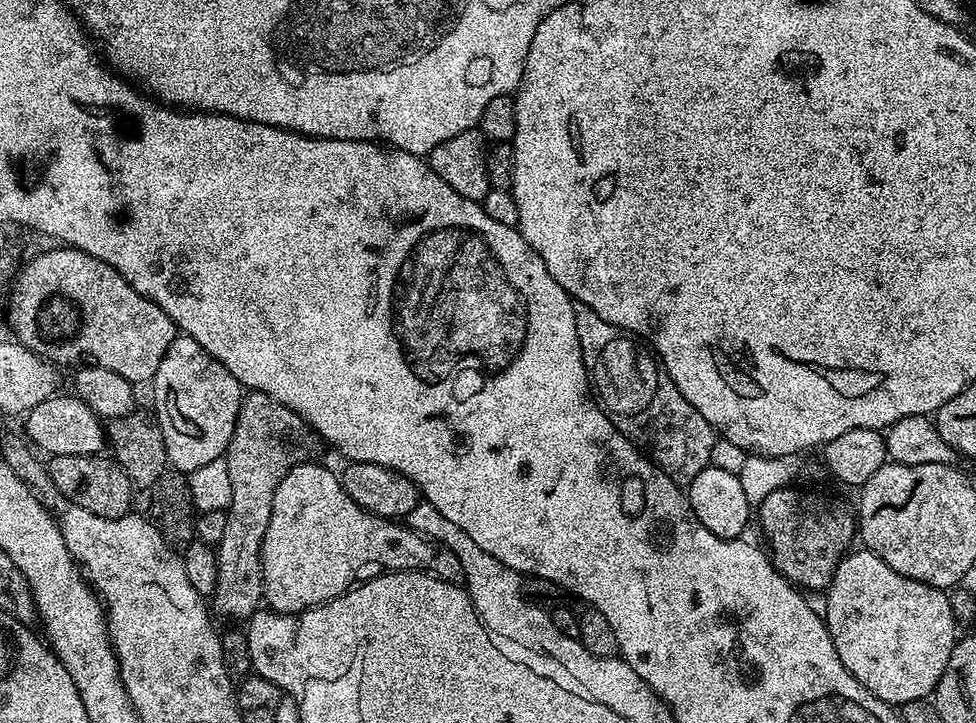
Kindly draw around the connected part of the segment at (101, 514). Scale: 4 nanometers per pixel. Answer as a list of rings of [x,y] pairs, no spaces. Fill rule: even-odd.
[[[104,454],[95,456],[54,456],[46,464],[54,486],[63,494],[65,500],[82,506],[82,510],[90,510],[90,514],[98,514],[98,518],[122,518],[133,511],[132,479],[122,470],[115,459]]]

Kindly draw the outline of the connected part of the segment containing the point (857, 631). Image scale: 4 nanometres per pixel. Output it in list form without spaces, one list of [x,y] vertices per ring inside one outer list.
[[[849,551],[838,562],[834,578],[826,589],[828,605],[823,617],[834,642],[834,650],[838,650],[838,658],[842,658],[846,668],[884,703],[899,706],[927,699],[941,680],[958,639],[952,604],[941,589],[931,588],[890,570],[878,554],[856,551]]]

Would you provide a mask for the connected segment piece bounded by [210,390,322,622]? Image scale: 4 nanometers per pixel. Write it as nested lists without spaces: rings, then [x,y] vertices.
[[[253,392],[243,393],[238,422],[223,457],[230,474],[232,501],[226,509],[228,521],[222,542],[215,545],[218,558],[218,586],[210,598],[213,613],[228,620],[247,621],[264,600],[264,575],[260,572],[260,547],[270,524],[274,490],[294,466],[307,464],[322,449],[322,441],[294,410],[282,406],[272,397]]]

